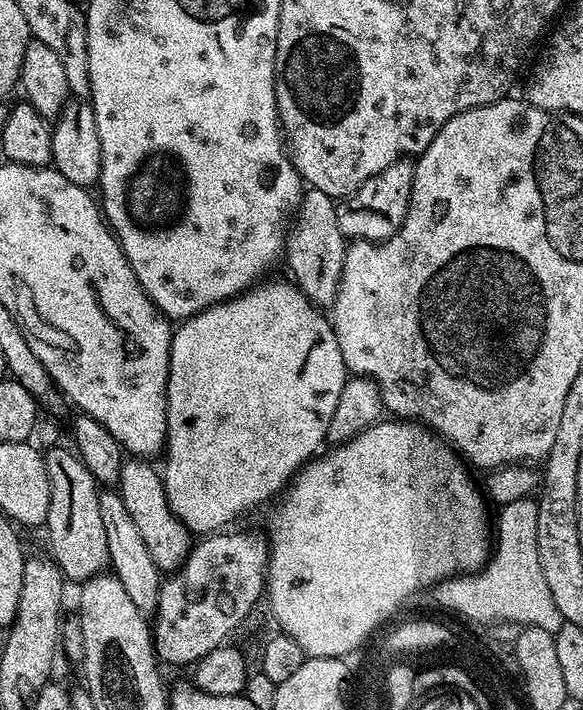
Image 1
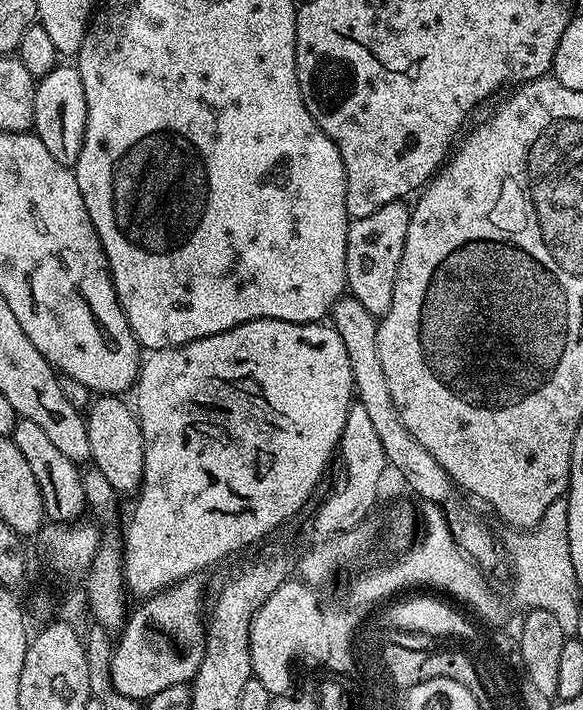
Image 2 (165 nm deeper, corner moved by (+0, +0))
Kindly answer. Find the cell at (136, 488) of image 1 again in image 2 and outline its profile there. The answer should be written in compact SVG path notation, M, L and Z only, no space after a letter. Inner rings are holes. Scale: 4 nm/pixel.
M100 394L93 399L86 409L86 419L88 421L88 433L90 434L90 454L91 463L110 481L110 486L118 494L124 492L139 493L140 484L144 481L144 439L140 422L136 418L136 413L131 407L123 404L121 397L116 394Z

